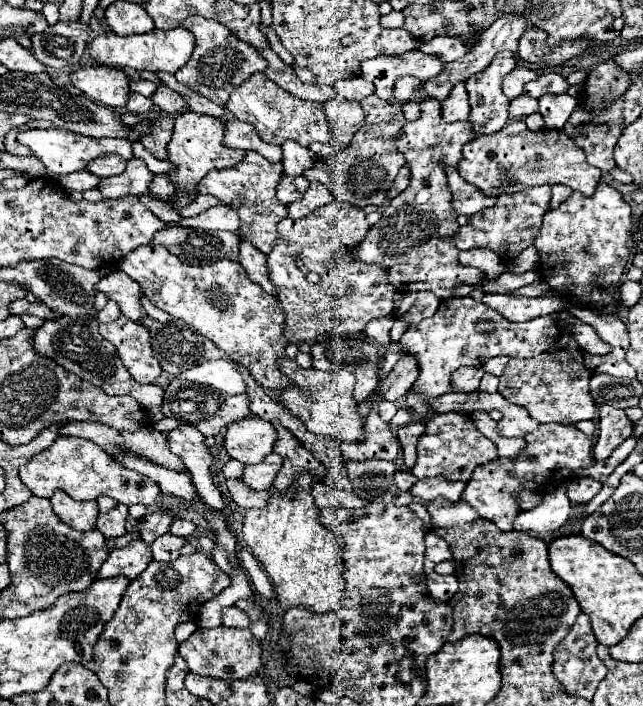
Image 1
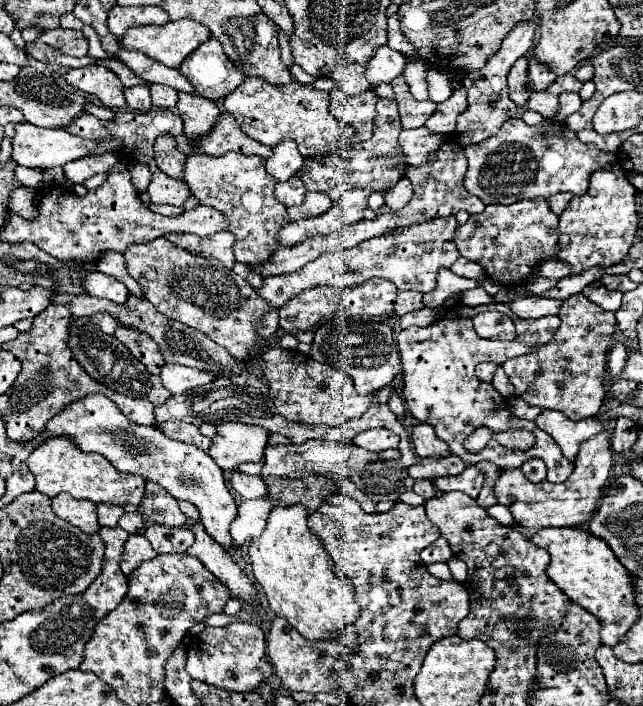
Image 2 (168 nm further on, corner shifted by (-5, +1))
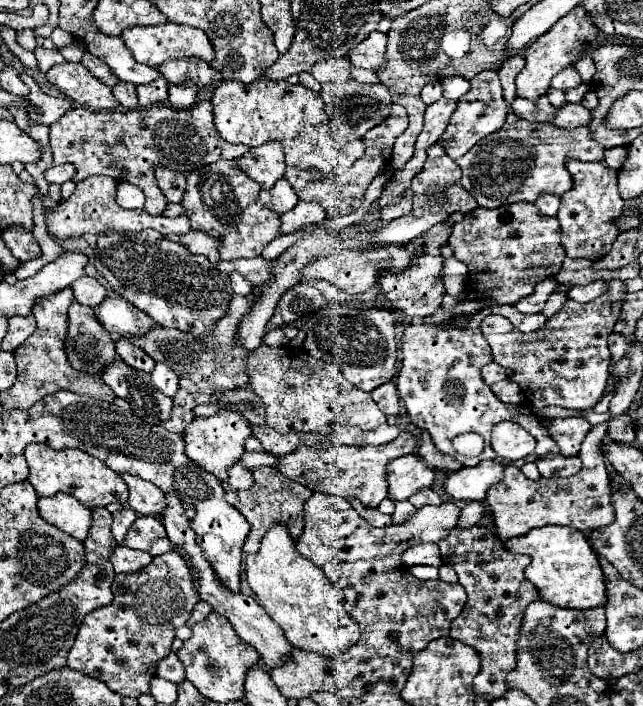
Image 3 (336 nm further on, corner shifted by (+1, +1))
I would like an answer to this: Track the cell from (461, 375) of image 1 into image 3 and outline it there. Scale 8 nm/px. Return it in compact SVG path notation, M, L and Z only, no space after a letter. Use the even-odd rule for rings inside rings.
M490 362L490 364L486 364L482 368L482 378L484 378L486 384L496 384L496 382L504 380L506 376L508 376L506 370L500 364L496 364L496 362Z

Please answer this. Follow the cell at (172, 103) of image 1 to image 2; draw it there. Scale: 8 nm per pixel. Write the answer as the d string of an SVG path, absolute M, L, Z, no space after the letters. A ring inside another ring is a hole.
M152 84L150 86L150 92L152 92L152 104L156 108L162 108L162 110L168 110L168 108L174 108L176 106L176 100L178 100L178 92L170 86L164 86L164 84Z

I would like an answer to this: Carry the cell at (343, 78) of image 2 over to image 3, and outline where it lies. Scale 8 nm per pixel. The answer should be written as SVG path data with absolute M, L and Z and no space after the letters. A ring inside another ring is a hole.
M328 58L328 60L320 60L312 66L310 74L320 82L342 82L342 80L350 80L350 60L348 58Z

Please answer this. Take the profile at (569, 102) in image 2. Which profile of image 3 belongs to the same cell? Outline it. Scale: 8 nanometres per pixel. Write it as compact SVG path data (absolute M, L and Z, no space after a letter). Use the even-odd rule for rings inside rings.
M580 84L576 88L570 88L570 90L566 90L566 100L568 102L582 102L588 90L590 90L590 84Z

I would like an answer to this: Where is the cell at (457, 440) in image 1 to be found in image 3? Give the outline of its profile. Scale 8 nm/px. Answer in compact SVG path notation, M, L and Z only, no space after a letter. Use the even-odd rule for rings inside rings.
M408 454L388 462L386 482L390 500L408 500L422 488L432 487L435 472L428 468L417 455Z

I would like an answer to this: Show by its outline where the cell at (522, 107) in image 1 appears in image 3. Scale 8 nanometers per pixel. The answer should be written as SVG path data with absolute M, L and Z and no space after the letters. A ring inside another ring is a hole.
M566 104L564 108L556 110L554 126L578 128L578 126L586 126L588 120L592 120L592 112L586 110L582 104Z

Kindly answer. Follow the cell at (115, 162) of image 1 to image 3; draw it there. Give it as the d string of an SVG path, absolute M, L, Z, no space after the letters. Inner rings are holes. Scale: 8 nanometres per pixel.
M62 164L62 166L52 166L44 172L44 178L50 182L50 184L64 184L68 182L72 176L74 176L74 166L72 164Z

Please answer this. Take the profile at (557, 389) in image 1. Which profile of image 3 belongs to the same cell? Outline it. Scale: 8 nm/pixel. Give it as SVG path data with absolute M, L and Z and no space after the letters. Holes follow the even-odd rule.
M610 280L610 290L604 292L604 296L580 304L574 300L568 300L564 310L560 310L556 316L544 324L544 328L524 334L518 328L512 328L512 324L504 316L488 316L482 324L482 332L494 352L494 362L504 366L508 372L508 378L514 380L526 398L528 404L534 408L544 406L562 406L572 410L590 410L606 390L606 382L610 378L610 352L608 352L608 336L614 330L614 324L620 320L622 302L626 300L626 284L622 280Z

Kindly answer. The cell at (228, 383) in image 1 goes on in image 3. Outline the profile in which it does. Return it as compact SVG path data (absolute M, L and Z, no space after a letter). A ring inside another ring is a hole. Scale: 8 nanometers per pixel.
M158 362L158 364L154 366L154 370L150 372L150 378L152 378L154 386L156 386L160 392L164 392L166 396L174 396L174 394L176 394L176 390L178 390L178 376L176 376L176 372L170 370L166 364Z

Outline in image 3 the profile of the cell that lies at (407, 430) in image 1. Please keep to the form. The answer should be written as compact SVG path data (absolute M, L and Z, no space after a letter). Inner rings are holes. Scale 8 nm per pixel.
M422 432L420 436L420 446L418 446L418 454L422 456L422 460L434 468L434 470L446 470L446 472L456 472L460 466L458 460L454 460L452 456L444 456L434 444L432 444L432 438L428 436L428 432Z

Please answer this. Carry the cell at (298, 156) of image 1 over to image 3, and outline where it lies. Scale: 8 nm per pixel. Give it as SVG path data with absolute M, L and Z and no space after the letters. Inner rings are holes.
M268 142L256 148L250 148L248 154L238 158L238 168L244 170L246 176L250 176L254 182L260 184L260 188L268 190L274 186L276 180L284 176L284 152L278 142Z

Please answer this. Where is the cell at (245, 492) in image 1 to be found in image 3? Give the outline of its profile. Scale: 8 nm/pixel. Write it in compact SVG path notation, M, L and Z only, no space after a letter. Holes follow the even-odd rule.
M238 460L236 464L232 464L232 468L228 468L228 484L232 490L250 490L254 484L254 476Z

